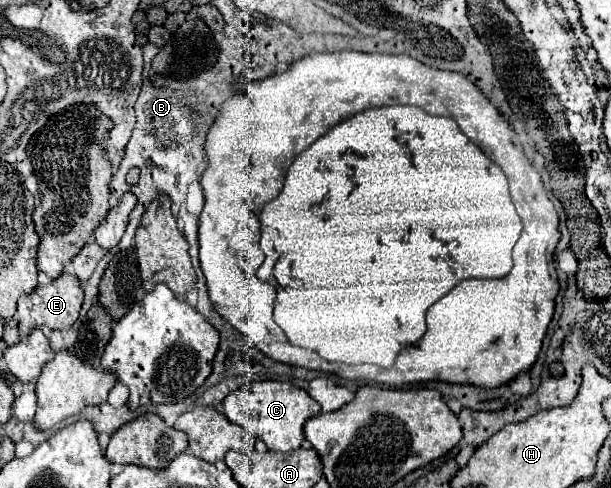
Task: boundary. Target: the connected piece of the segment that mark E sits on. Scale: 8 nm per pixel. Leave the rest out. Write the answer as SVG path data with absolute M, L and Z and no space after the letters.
M62 274L46 286L38 286L30 296L22 296L18 300L18 328L24 336L28 336L34 328L48 326L50 330L68 330L76 320L82 306L84 292L80 288L80 280L72 274Z

